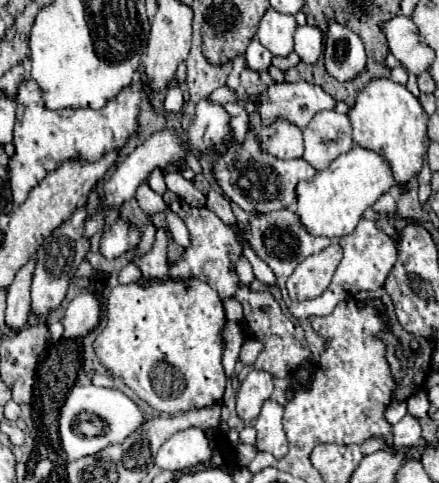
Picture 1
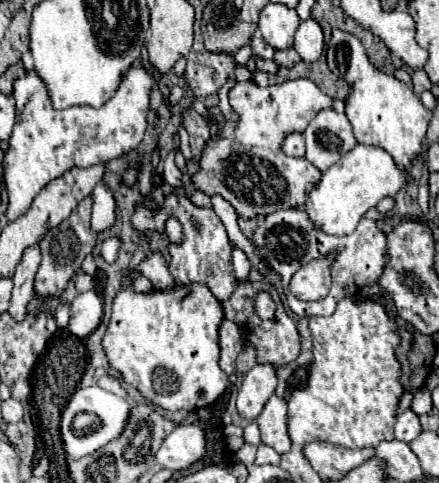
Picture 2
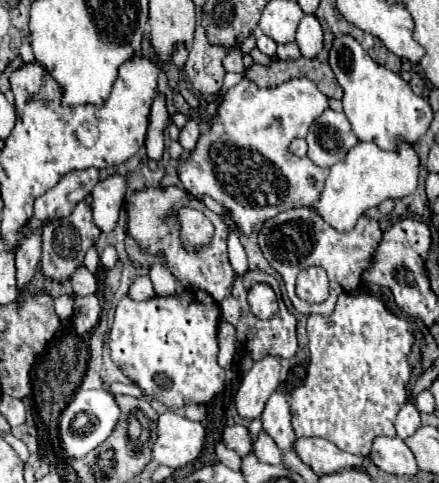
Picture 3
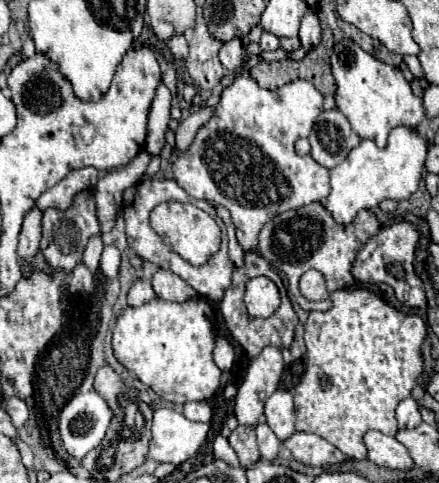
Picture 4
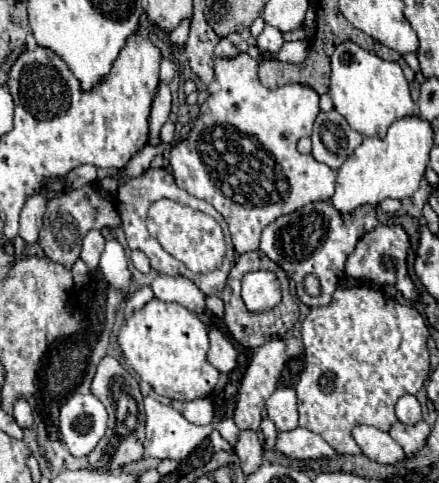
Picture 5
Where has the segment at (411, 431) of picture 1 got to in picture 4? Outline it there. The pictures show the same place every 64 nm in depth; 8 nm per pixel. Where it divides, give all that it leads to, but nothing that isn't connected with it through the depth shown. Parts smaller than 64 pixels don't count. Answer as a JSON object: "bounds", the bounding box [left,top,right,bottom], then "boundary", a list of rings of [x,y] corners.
{"bounds":[396,398,422,428],"boundary":[[[414,398],[402,400],[396,408],[396,418],[398,418],[398,428],[416,428],[416,424],[422,422],[416,400]]]}

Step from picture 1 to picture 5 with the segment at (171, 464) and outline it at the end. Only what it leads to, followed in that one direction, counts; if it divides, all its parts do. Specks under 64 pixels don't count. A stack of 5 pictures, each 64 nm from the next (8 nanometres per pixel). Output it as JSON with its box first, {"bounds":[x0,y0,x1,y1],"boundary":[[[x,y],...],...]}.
{"bounds":[144,398,214,458],"boundary":[[[144,398],[144,412],[146,412],[146,440],[144,440],[144,452],[152,458],[186,458],[214,428],[214,424],[208,426],[196,426],[188,422],[176,408],[166,406],[154,398]]]}

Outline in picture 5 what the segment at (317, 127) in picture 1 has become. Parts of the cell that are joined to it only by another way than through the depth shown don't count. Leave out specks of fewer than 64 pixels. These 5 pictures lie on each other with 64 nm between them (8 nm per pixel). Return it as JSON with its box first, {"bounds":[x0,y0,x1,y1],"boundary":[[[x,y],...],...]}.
{"bounds":[312,110,362,168],"boundary":[[[336,110],[318,114],[312,132],[312,156],[318,162],[340,168],[360,144],[362,134],[352,130]]]}

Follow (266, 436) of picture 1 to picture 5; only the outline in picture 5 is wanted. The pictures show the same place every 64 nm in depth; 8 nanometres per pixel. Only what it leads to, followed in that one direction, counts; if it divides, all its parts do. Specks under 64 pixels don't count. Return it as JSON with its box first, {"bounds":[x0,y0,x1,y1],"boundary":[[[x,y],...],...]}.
{"bounds":[266,388,298,430],"boundary":[[[278,388],[266,400],[268,416],[278,430],[292,430],[298,426],[298,398],[294,388]]]}

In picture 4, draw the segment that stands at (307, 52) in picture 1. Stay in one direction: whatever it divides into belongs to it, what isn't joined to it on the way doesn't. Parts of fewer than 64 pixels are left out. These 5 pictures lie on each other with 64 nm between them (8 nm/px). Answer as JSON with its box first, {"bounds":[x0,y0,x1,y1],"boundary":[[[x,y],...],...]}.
{"bounds":[298,8,320,52],"boundary":[[[312,8],[304,14],[298,36],[300,36],[300,44],[306,48],[306,52],[310,52],[320,42],[320,24],[318,24],[318,16]]]}

